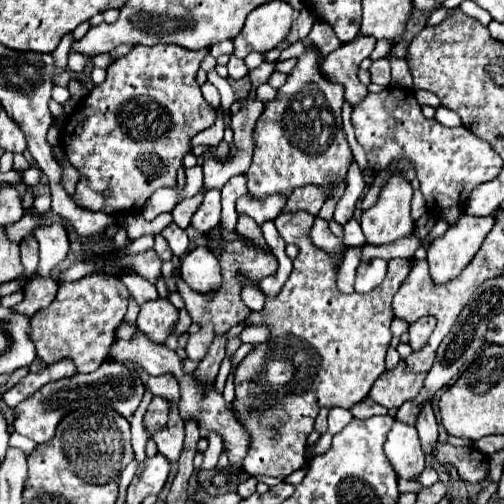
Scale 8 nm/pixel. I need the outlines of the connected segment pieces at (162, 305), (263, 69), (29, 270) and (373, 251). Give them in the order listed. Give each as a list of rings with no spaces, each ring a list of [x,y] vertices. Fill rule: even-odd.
[[[155,298],[141,304],[137,326],[145,332],[153,342],[163,344],[169,336],[169,330],[175,326],[177,308],[167,298]]]
[[[263,62],[263,64],[261,64],[261,66],[257,66],[255,70],[251,70],[251,72],[249,72],[249,76],[251,76],[253,88],[257,88],[259,84],[265,84],[273,70],[275,70],[275,64],[269,64],[269,62]]]
[[[27,236],[21,242],[21,262],[23,262],[23,268],[25,268],[25,278],[33,276],[35,270],[37,270],[37,262],[39,262],[37,240],[33,236]]]
[[[413,230],[411,234],[407,234],[405,238],[401,238],[399,242],[395,244],[389,244],[389,246],[367,246],[363,244],[361,248],[361,262],[367,260],[367,258],[385,258],[385,260],[393,260],[393,258],[413,258],[415,250],[421,246],[421,238],[417,236],[417,232]]]

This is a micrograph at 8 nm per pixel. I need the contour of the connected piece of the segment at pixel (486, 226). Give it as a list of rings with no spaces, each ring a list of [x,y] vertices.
[[[463,214],[461,222],[457,226],[451,226],[441,238],[433,240],[429,250],[427,250],[427,262],[429,262],[429,274],[435,284],[449,282],[461,274],[461,270],[471,262],[475,252],[481,248],[485,236],[491,232],[495,224],[495,216],[485,216],[485,218],[473,218],[469,214]]]

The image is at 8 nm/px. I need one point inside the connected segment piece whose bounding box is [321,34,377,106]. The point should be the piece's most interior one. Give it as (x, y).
(342, 64)

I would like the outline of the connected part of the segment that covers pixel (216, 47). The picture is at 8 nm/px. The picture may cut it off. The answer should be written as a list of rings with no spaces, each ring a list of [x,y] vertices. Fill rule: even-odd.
[[[232,40],[219,42],[217,44],[214,44],[210,48],[210,54],[214,58],[218,58],[219,56],[224,55],[224,54],[231,55],[233,54],[233,51],[234,51],[234,46],[233,46]]]

